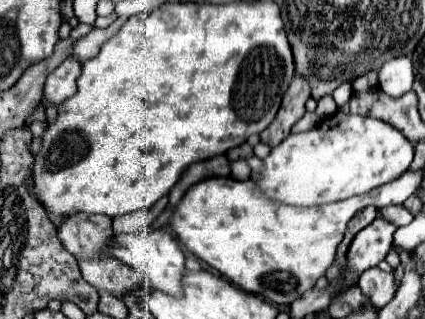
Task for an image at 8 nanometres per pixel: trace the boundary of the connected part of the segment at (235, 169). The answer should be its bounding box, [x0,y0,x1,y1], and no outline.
[230,159,250,181]

